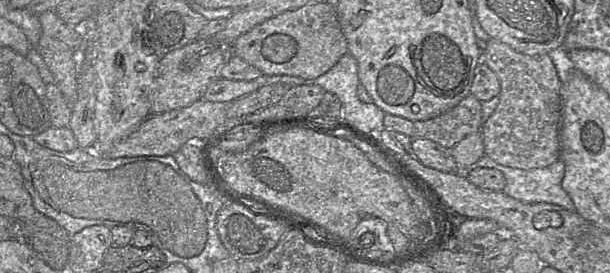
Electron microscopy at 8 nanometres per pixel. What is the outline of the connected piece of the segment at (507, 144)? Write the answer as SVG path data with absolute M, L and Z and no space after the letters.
M490 38L482 52L482 63L498 76L501 83L499 105L481 127L485 155L505 167L532 170L547 167L561 159L560 126L562 117L561 80L549 54L527 55Z

